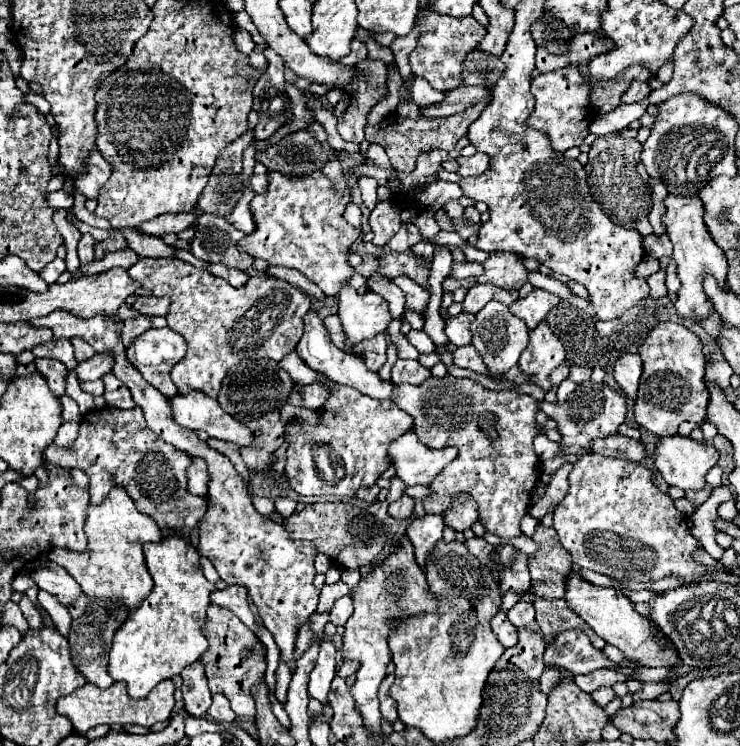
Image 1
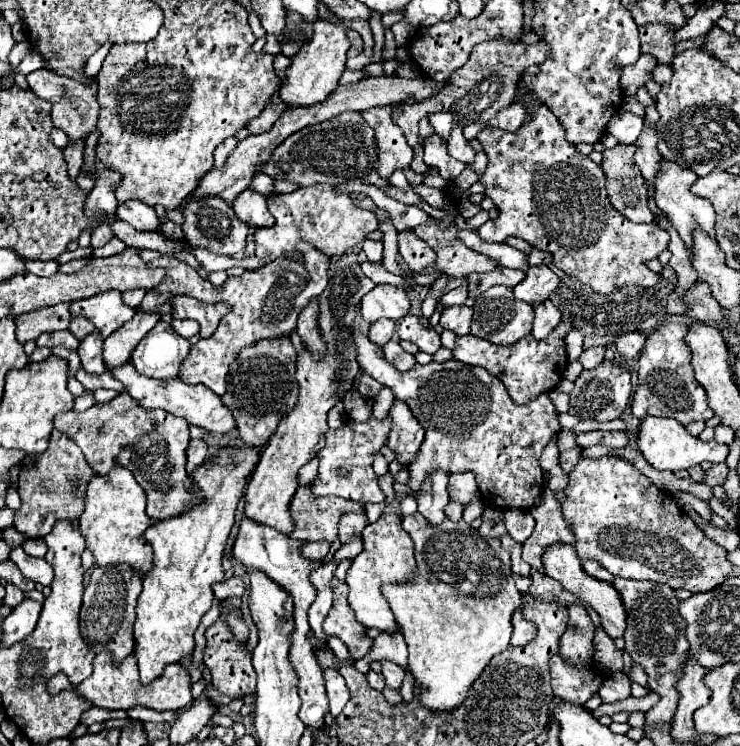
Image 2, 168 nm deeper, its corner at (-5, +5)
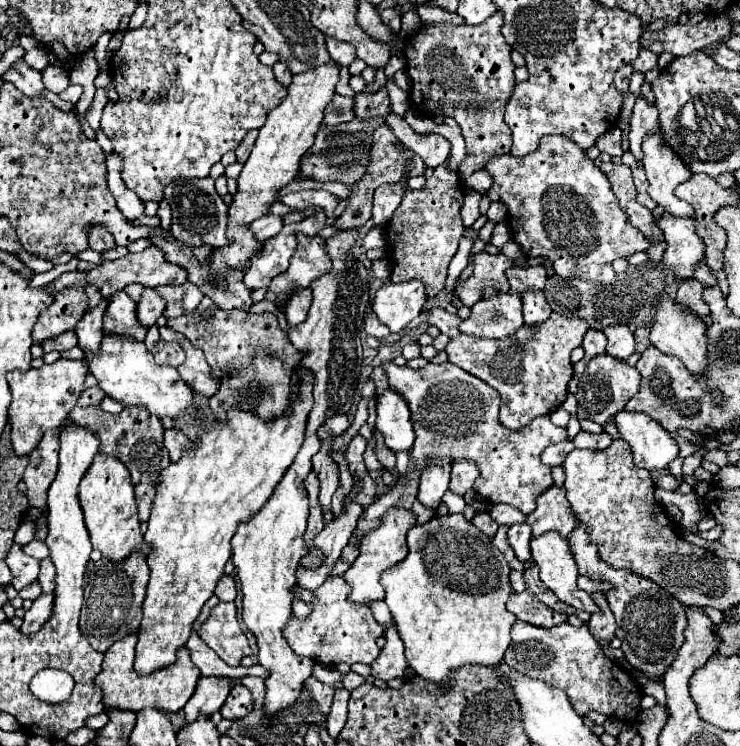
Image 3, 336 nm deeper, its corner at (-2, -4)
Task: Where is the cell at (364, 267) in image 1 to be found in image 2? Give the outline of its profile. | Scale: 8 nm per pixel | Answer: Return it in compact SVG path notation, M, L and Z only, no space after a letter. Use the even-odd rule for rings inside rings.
M376 285L360 301L362 319L370 323L382 317L398 321L408 313L408 307L410 307L410 301L406 291L394 285Z

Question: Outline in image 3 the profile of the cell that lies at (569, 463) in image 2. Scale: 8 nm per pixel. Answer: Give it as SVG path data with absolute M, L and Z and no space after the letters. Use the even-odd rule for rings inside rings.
M569 440L559 442L559 444L549 446L547 450L543 450L541 460L543 460L543 464L547 464L547 466L561 466L563 460L565 460L565 456L567 456L573 448L575 448L575 446L573 446L573 442L569 442Z

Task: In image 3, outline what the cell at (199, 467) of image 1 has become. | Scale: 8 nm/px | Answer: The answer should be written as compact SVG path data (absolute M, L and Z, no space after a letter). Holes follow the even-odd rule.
M177 428L165 430L163 444L165 444L167 452L169 452L171 462L177 462L177 460L181 458L181 450L183 450L183 446L185 446L187 442L189 442L189 438L187 438L187 436L185 436L181 430L177 430Z

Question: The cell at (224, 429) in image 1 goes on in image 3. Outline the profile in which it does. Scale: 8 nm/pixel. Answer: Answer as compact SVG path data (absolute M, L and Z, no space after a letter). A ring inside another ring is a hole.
M105 334L99 354L91 354L89 370L99 380L99 386L107 396L123 402L125 406L145 406L159 418L175 418L177 412L189 408L193 400L193 390L179 378L179 372L173 366L159 366L145 344L135 342L135 338Z

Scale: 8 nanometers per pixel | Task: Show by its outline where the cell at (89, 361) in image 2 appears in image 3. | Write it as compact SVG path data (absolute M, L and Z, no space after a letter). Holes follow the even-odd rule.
M101 298L101 302L87 310L85 316L77 322L75 332L79 336L79 348L87 352L99 352L101 338L103 338L103 310L107 310L107 298Z

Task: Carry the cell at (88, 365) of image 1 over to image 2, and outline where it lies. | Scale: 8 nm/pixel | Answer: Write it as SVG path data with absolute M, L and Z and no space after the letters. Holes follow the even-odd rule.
M136 311L136 315L126 325L122 325L122 329L118 329L118 333L112 333L110 337L106 337L104 347L102 347L106 369L112 371L112 369L128 363L134 345L138 345L138 341L156 325L158 319L160 317L156 313Z

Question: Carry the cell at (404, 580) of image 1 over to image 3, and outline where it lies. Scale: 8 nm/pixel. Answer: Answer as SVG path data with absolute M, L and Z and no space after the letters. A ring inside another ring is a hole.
M391 508L385 518L381 518L381 526L371 530L363 540L361 540L361 548L359 548L359 556L353 562L353 566L343 574L343 578L349 582L351 586L351 600L359 602L359 604L369 604L373 600L383 600L383 590L381 590L381 574L401 562L407 556L407 530L411 526L417 524L417 516L411 510L405 508Z

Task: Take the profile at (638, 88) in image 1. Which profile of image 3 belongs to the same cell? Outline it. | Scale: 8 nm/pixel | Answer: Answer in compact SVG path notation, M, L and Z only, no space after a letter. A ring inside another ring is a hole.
M641 50L637 60L633 62L635 72L647 72L657 66L657 54L651 54L651 50Z

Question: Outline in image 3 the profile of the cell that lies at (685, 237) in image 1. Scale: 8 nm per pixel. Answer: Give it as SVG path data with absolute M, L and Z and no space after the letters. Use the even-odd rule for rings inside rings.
M661 130L649 134L647 140L643 140L641 150L643 150L643 168L649 180L647 190L649 196L657 204L661 204L665 212L691 218L693 216L691 206L673 194L673 190L681 182L689 180L691 170L687 170L687 166L683 166L683 162L675 158L675 152L663 142Z

